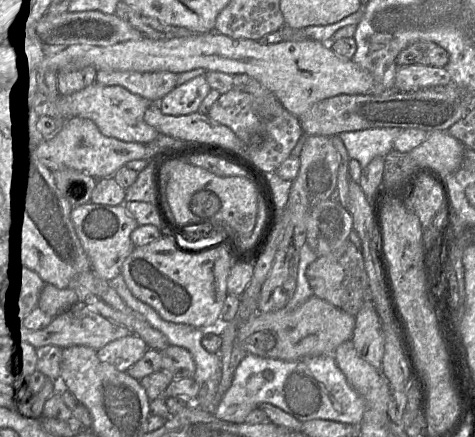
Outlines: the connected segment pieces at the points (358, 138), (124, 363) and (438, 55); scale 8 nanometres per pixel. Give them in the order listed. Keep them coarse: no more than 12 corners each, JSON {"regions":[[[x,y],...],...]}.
{"regions":[[[405,129],[339,134],[350,159],[365,168],[384,158]],[[137,334],[119,338],[97,351],[102,362],[120,371],[148,349]],[[415,41],[396,57],[397,66],[444,68],[447,51]]]}

